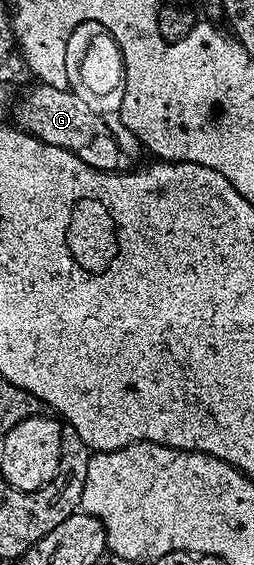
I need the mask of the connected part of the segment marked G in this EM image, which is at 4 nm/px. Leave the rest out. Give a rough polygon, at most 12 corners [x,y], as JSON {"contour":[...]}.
{"contour":[[34,86],[24,131],[102,172],[141,153],[124,124],[91,120],[82,86]]}

